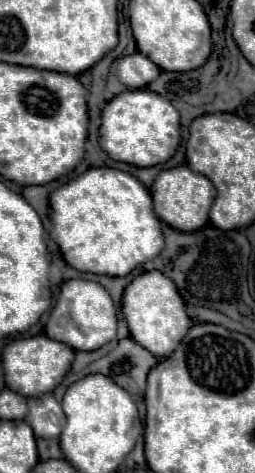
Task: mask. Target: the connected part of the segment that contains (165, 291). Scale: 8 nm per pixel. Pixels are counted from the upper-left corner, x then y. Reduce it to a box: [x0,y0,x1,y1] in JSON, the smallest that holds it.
[123,271,193,359]

